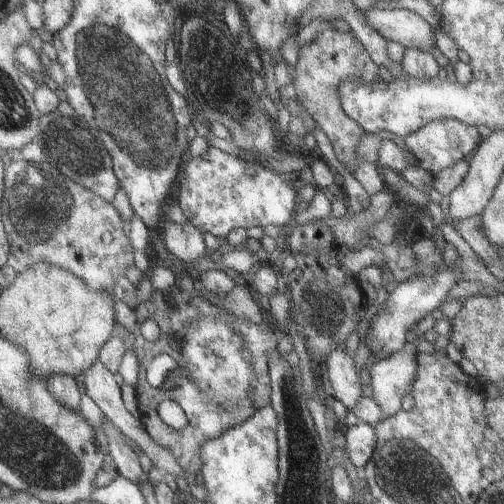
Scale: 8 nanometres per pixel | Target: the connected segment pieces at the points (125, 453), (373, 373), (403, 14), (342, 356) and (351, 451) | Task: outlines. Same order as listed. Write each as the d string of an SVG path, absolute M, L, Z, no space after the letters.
M105 420L102 428L107 437L107 450L109 450L109 454L116 466L117 474L136 485L141 480L150 484L147 474L139 467L138 457L134 453L132 444L126 441L117 429L111 426L111 422Z
M405 342L399 350L382 359L374 360L369 366L368 373L370 374L370 397L375 401L375 404L383 411L385 417L391 416L400 410L400 402L404 394L414 384L416 379L416 354L415 346Z
M367 7L362 15L368 25L386 41L393 41L405 48L413 47L429 52L434 47L431 27L417 13L408 9L385 9Z
M344 342L327 353L323 372L333 388L333 397L349 410L362 395L361 381L355 374L352 357L344 350Z
M357 422L353 426L344 426L344 452L348 461L355 467L361 468L371 458L375 446L374 427L367 423Z

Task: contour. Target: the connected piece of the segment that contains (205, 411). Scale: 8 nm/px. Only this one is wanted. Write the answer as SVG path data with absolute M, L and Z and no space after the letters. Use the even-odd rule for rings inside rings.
M141 372L137 376L134 387L136 392L137 410L139 411L138 420L144 431L149 435L149 438L161 448L166 448L174 456L179 466L188 473L198 475L202 465L199 456L199 447L206 440L219 436L231 427L237 426L246 418L251 416L258 408L264 407L269 402L269 388L265 388L265 396L257 396L255 394L255 386L251 388L251 396L246 396L244 399L237 401L233 406L231 405L216 405L208 401L201 393L200 388L197 388L192 379L181 378L181 380L165 380L165 386L154 389L149 386L146 381L145 372ZM161 400L170 400L176 402L179 408L186 416L185 426L178 429L169 428L166 424L161 422L157 416L156 406Z

